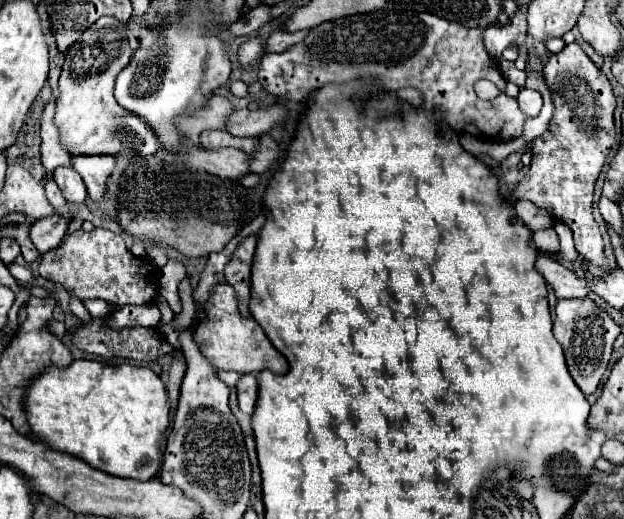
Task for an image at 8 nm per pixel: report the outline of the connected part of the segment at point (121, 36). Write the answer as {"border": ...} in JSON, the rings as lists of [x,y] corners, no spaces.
{"border":[[[100,18],[94,26],[80,34],[68,48],[62,74],[58,80],[58,98],[54,126],[60,134],[60,144],[70,156],[150,156],[158,152],[154,132],[136,114],[126,112],[114,100],[114,80],[124,66],[128,66],[132,48],[128,44],[126,24],[116,18]]]}

